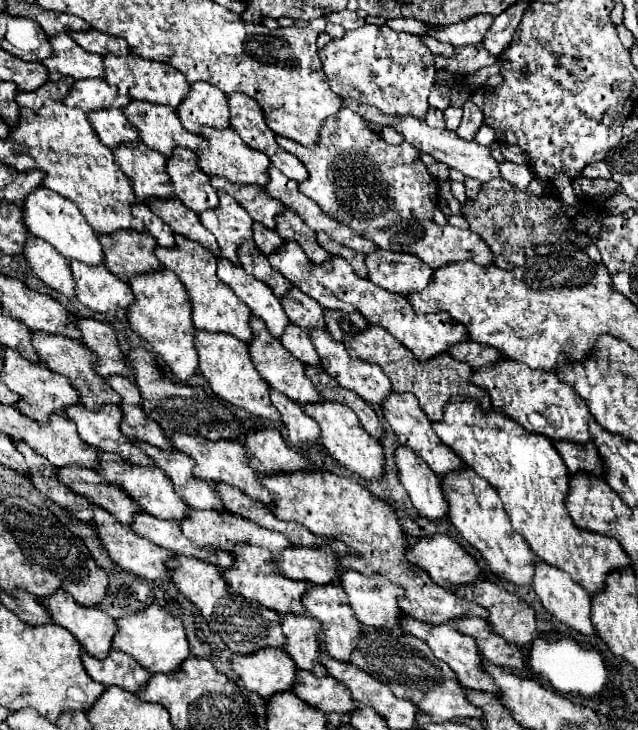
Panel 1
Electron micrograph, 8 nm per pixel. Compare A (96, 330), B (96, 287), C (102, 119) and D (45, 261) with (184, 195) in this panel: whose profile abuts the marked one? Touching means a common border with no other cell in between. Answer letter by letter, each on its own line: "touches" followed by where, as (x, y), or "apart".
A: apart
B: apart
C: apart
D: apart

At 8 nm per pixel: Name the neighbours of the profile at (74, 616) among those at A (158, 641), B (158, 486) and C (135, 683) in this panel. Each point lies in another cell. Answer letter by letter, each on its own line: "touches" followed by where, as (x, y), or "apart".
A: touches (115, 635)
B: apart
C: touches (97, 657)

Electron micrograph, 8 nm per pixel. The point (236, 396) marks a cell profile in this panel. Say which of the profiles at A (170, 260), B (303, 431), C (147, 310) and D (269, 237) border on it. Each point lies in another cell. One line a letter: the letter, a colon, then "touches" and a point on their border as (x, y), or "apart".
A: touches (223, 332)
B: touches (273, 404)
C: touches (195, 350)
D: apart

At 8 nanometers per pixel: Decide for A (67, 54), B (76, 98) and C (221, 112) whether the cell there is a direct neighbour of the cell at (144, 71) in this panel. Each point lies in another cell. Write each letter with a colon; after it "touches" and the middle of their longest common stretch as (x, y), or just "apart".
A: touches (103, 67)
B: touches (116, 89)
C: touches (184, 97)

